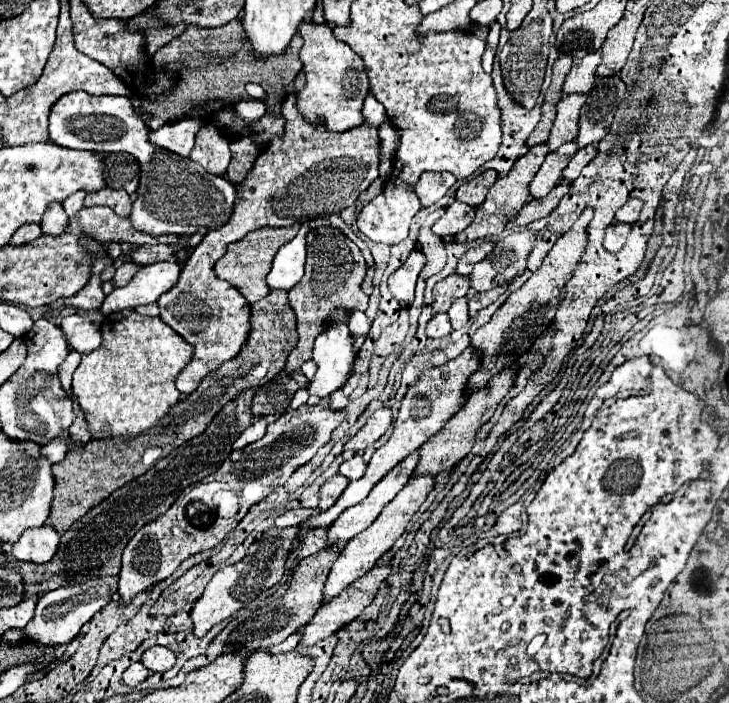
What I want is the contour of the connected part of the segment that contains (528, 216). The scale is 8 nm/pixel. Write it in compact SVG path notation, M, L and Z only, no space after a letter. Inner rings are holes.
M560 181L560 185L556 185L556 189L552 189L548 193L548 197L544 197L544 199L530 199L520 209L520 213L516 215L516 225L518 227L526 227L528 223L532 223L532 221L536 221L536 219L546 217L548 213L552 213L556 209L560 197L568 193L568 187L570 187L568 181Z

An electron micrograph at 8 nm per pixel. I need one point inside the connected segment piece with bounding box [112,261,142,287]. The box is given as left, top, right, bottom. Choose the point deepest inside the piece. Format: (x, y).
(123, 275)

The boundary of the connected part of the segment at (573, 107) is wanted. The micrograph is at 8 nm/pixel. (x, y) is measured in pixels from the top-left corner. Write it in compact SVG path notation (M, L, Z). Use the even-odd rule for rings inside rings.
M574 93L574 95L564 95L556 107L556 119L548 137L548 147L550 151L556 151L560 145L566 141L574 141L578 135L578 113L580 107L584 105L586 95Z

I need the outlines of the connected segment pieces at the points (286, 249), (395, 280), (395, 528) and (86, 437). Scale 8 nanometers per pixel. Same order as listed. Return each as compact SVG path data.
M308 222L301 224L298 235L278 249L272 269L268 273L270 289L292 289L302 279L308 231L310 231L310 224Z
M414 249L410 253L410 257L406 259L406 263L394 271L388 279L388 287L392 291L392 295L404 303L404 305L410 305L414 301L414 287L416 287L416 279L420 275L420 271L424 269L426 265L426 257L424 253L420 253L418 249Z
M426 475L426 477L412 477L406 487L382 509L382 513L376 517L376 521L364 529L360 535L356 535L354 539L350 539L342 549L338 559L334 561L326 585L324 585L324 601L330 601L332 597L336 597L342 589L346 589L352 581L360 579L368 569L372 569L372 565L376 565L376 561L392 549L392 545L396 543L396 539L406 531L406 525L410 521L410 517L418 511L418 507L424 503L426 495L432 491L434 487L434 477Z
M74 403L74 411L76 411L76 421L70 427L69 435L77 445L83 446L91 439L91 433L86 425L86 417L84 417L82 409L78 407L78 403Z

